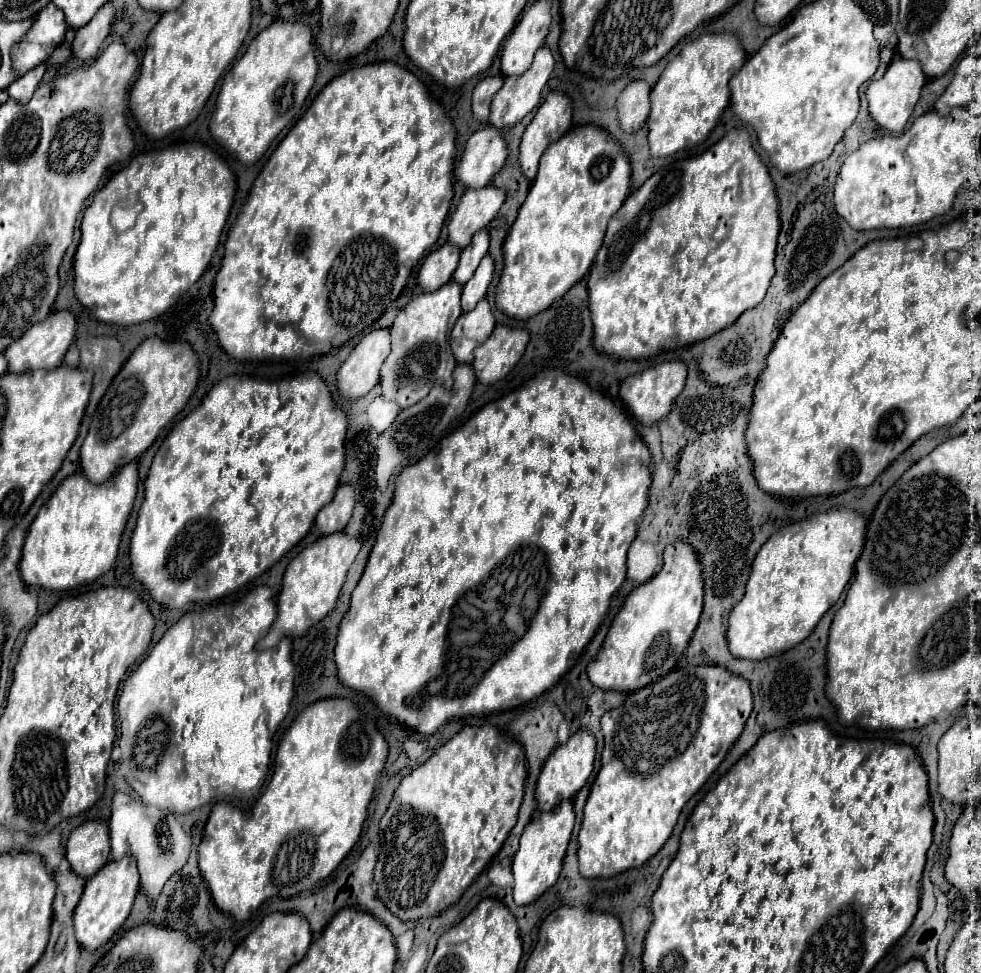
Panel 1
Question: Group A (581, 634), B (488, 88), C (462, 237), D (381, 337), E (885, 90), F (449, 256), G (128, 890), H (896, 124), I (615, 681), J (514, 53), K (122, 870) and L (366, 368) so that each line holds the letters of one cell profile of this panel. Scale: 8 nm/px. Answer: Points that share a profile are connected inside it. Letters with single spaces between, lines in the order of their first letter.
A
B
C
D L
E H
F
G K
I
J

